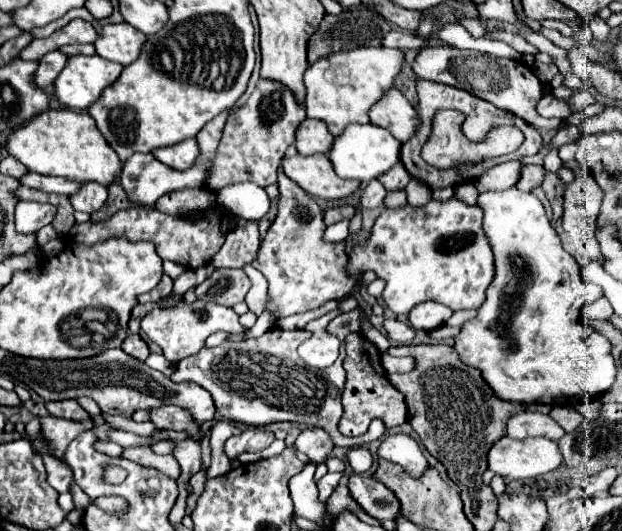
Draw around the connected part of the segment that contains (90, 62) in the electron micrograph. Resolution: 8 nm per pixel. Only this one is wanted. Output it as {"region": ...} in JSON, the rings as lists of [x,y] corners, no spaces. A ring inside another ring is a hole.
{"region":[[[99,55],[71,57],[67,67],[55,79],[55,97],[61,105],[83,111],[117,81],[121,71],[121,63],[107,61]]]}

